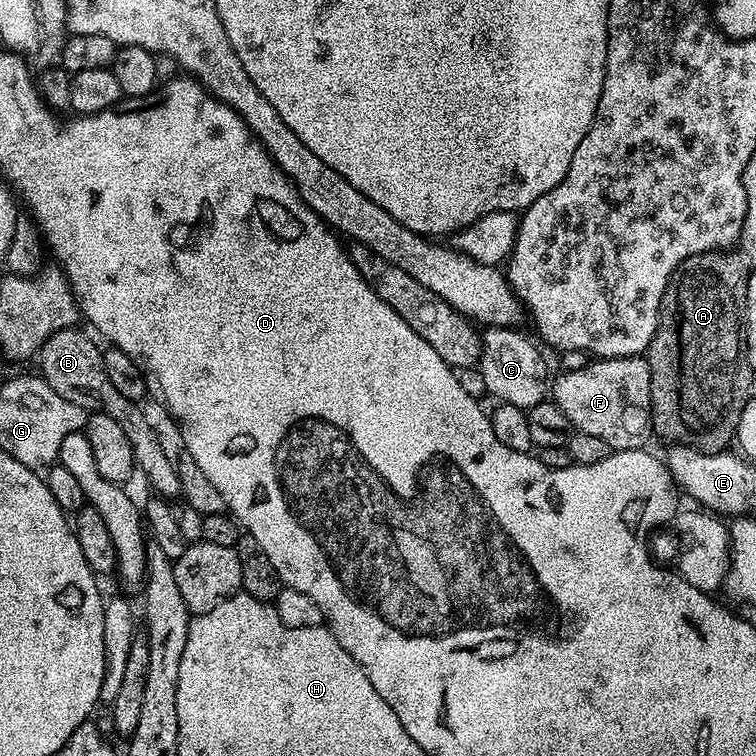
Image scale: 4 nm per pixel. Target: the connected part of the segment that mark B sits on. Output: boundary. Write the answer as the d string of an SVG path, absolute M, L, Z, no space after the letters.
M79 327L63 328L46 340L38 353L39 373L59 396L72 404L77 404L87 413L110 414L110 418L125 431L127 441L134 450L137 467L151 486L156 488L155 493L168 500L179 497L181 482L177 476L175 461L166 454L153 426L140 408L142 406L137 401L120 394L112 385L110 378L107 377L101 347L97 347L81 330Z

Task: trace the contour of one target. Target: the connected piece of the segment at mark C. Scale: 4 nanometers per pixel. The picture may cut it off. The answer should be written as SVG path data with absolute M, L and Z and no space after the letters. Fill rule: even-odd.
M516 328L483 329L478 367L487 395L491 398L493 396L493 401L527 410L538 406L538 402L546 398L550 388L548 364L540 353L541 345L531 335L529 336L523 336Z

